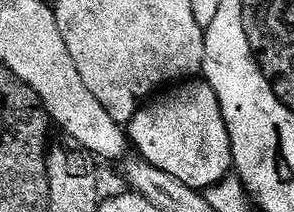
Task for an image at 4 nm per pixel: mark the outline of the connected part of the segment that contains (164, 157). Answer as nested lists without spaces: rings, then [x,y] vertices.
[[[189,80],[165,93],[146,101],[138,109],[137,115],[127,123],[127,137],[132,149],[140,157],[155,164],[155,168],[167,172],[167,176],[175,176],[175,180],[183,180],[183,184],[196,190],[208,191],[209,187],[230,177],[233,170],[233,149],[227,132],[226,111],[219,108],[215,92],[204,80]]]

